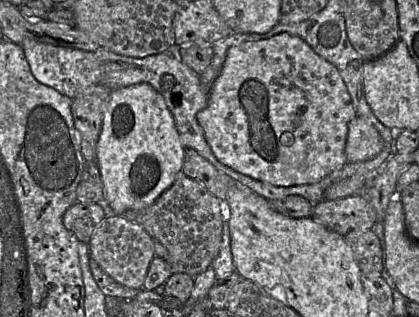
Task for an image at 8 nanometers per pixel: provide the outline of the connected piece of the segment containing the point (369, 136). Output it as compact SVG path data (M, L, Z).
M357 116L349 123L345 147L347 162L370 160L382 151L383 146L379 132L363 118Z

